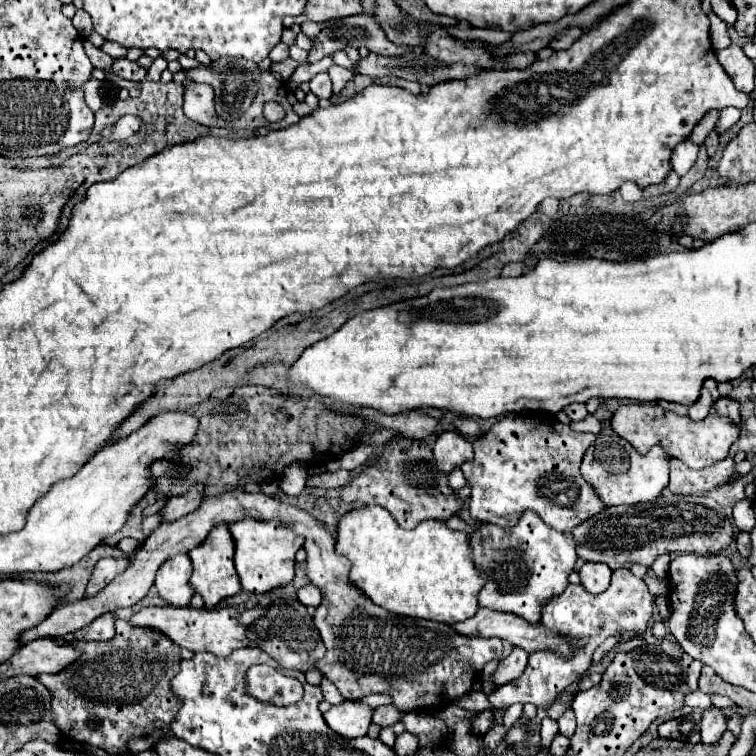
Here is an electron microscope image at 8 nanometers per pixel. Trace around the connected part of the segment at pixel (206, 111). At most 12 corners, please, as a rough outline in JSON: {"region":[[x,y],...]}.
{"region":[[185,82],[185,116],[203,126],[230,127],[213,108],[209,84]]}

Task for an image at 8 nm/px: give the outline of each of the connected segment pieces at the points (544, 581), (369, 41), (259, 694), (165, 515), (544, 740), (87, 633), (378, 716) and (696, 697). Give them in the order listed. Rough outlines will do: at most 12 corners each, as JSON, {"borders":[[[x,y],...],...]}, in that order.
{"borders":[[[535,512],[469,534],[479,606],[537,624],[567,588],[573,534]],[[369,14],[327,24],[303,22],[313,48],[309,62],[365,46],[391,56],[411,52],[391,44]],[[271,666],[247,670],[247,694],[263,704],[291,706],[303,684]],[[203,486],[185,496],[169,498],[159,516],[179,520],[201,504]],[[543,718],[541,744],[549,746],[559,732],[557,720]],[[113,614],[95,618],[79,634],[81,640],[111,640]],[[391,704],[373,710],[371,722],[393,726],[401,712]],[[703,692],[685,696],[685,704],[699,710],[711,708],[711,698]]]}

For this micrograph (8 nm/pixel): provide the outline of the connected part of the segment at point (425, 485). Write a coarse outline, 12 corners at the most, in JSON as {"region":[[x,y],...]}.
{"region":[[419,440],[389,442],[341,490],[411,530],[461,510]]}

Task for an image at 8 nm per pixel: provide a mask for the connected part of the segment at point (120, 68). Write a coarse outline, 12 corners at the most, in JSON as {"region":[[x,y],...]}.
{"region":[[127,58],[115,60],[111,72],[133,82],[145,80],[147,70]]}

